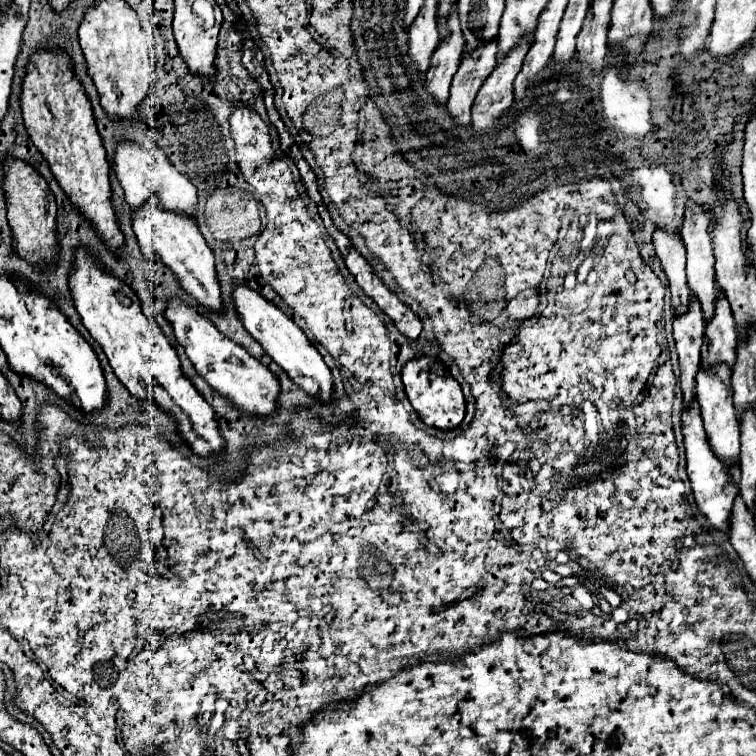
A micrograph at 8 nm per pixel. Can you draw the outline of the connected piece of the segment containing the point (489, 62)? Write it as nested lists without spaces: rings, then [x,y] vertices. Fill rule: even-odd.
[[[492,39],[488,45],[474,49],[472,53],[464,53],[460,67],[454,75],[452,87],[450,87],[450,99],[448,99],[448,109],[452,119],[460,117],[464,125],[470,123],[470,109],[474,103],[476,93],[480,91],[482,83],[486,77],[494,71],[496,67],[496,53],[498,45],[496,39]]]

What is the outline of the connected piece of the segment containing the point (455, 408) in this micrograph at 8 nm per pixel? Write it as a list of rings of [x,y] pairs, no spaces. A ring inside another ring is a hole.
[[[418,357],[404,365],[402,369],[402,381],[408,395],[408,401],[420,415],[420,419],[426,425],[438,427],[438,429],[454,429],[462,423],[464,411],[466,411],[466,399],[462,393],[460,383],[450,375],[448,367],[434,357]]]

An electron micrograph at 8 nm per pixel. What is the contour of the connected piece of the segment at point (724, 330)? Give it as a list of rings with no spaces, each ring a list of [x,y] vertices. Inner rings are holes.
[[[718,289],[716,293],[716,313],[706,323],[704,333],[704,345],[702,345],[702,365],[712,367],[718,363],[732,365],[736,359],[736,323],[732,321],[732,309],[722,293]]]

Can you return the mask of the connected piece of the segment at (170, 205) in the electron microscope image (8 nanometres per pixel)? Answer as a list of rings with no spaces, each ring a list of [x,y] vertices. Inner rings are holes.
[[[118,141],[114,149],[112,169],[124,189],[124,195],[130,207],[140,207],[150,195],[158,195],[162,207],[168,211],[180,211],[180,213],[196,211],[196,205],[198,205],[196,187],[190,183],[186,175],[178,173],[172,167],[172,163],[168,161],[166,153],[160,147],[142,147],[136,141]]]

